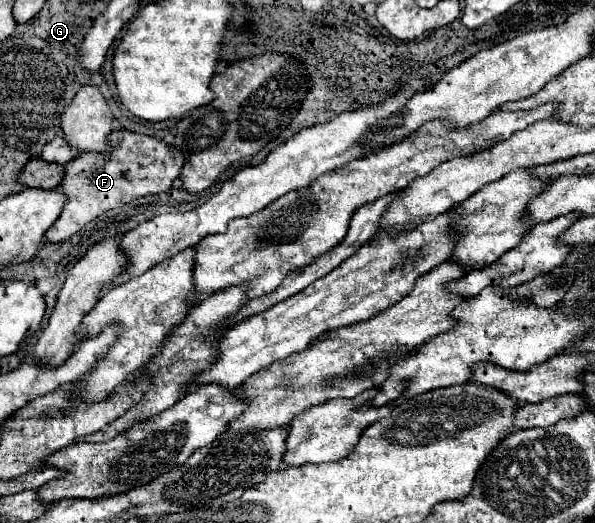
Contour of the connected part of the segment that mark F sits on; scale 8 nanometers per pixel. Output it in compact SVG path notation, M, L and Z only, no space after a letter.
M113 130L109 136L113 144L113 154L97 154L97 152L83 152L77 160L71 160L65 166L65 180L61 182L61 192L69 198L57 222L49 228L47 238L49 242L61 242L79 232L85 224L95 220L107 210L121 208L123 204L165 192L173 186L173 182L181 176L181 168L185 164L185 152L179 148L167 146L163 140L135 134L129 130Z

